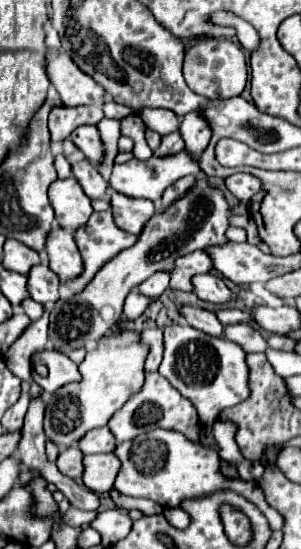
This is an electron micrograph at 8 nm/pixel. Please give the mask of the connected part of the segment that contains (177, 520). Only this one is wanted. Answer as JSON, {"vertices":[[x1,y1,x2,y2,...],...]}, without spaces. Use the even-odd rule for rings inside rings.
{"vertices":[[176,507,176,509,164,509,164,517,166,517,168,523,172,523,172,527,176,527,176,529,186,529,188,523,190,523,190,517,188,517,180,507]]}

